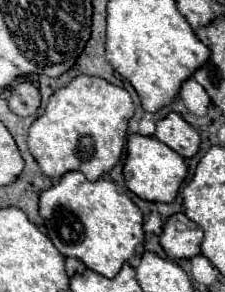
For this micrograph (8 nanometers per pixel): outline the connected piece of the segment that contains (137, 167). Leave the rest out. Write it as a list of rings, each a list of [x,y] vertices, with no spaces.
[[[130,135],[126,143],[126,151],[128,151],[124,163],[126,187],[140,199],[154,203],[172,203],[176,199],[182,181],[188,175],[188,167],[184,159],[156,137],[144,137],[144,135]]]

